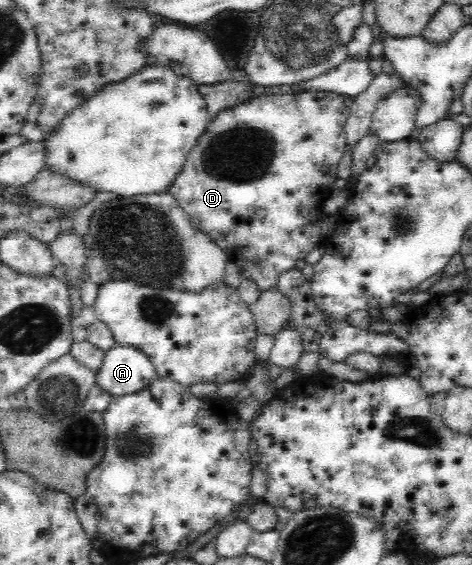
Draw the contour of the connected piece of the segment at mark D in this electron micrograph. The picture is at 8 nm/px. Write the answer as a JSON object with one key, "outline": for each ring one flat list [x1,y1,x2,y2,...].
{"outline":[[288,91,284,95,264,95,264,97,251,98,244,103,234,105,234,107,228,107,228,109,217,113,216,117,208,119,202,135,198,137,196,145,187,155,182,171,168,189,168,193,174,196,180,210,185,211,193,225,208,235,216,245,219,245,226,252,228,261,236,263,240,267,242,270,241,277,256,282,260,291,272,289,281,273,294,268,300,259,305,259,310,250,321,245,323,240,320,234,321,220,319,219,322,213,321,205,331,193,330,185,337,181,336,169,338,169,338,163,340,163,347,145,344,126,352,102,353,98,331,91]]}

